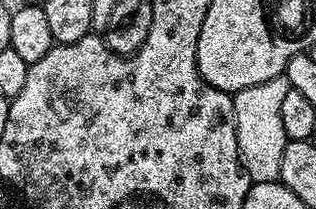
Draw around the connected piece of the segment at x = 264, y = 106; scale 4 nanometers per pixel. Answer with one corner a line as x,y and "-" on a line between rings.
284,76
271,78
271,82
259,82
259,86
247,86
247,90
232,93
237,127
237,153
241,156
241,167
254,184
280,180
279,165
283,162
286,138
283,134
283,98
289,89
289,79

